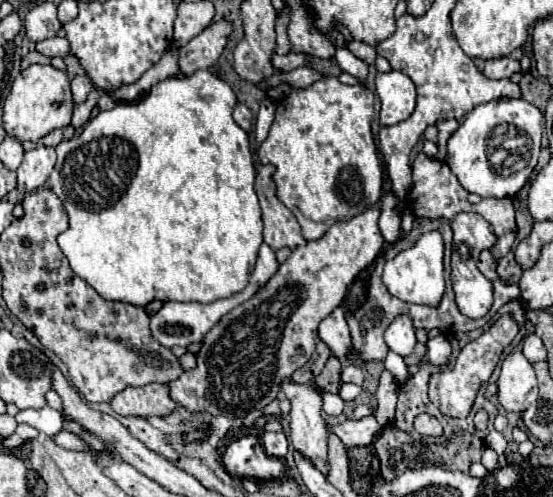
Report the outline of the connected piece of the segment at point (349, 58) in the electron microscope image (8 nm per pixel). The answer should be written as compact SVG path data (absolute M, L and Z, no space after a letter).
M338 46L338 48L336 48L336 54L334 54L334 58L336 58L338 66L340 66L344 72L348 72L348 74L352 74L352 76L360 78L362 82L366 82L368 64L366 64L364 60L356 58L356 56L354 56L354 54L352 54L348 48L342 48L342 46Z

